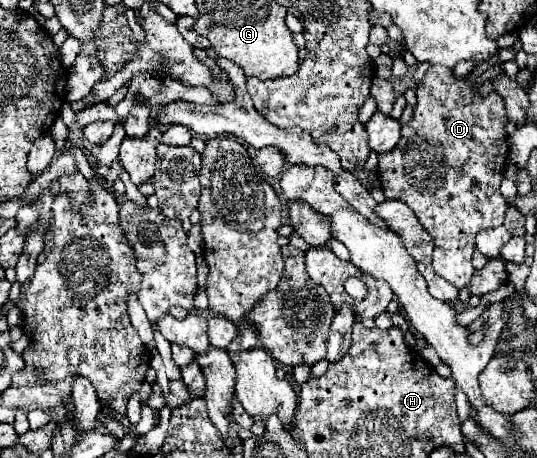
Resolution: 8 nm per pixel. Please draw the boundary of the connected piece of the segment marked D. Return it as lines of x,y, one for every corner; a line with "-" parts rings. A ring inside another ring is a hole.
431,66
423,81
415,89
417,107
415,117
401,129
401,139
395,149
379,155
379,181
381,189
389,199
399,199
411,207
419,223
435,239
437,249
433,251
433,269
437,275
463,287
475,273
471,265
471,253
475,247
475,235
483,227
503,225
507,203
499,191
503,171
509,159
507,138
507,113
505,103
499,95
489,93
481,97
463,79
457,79
449,67

